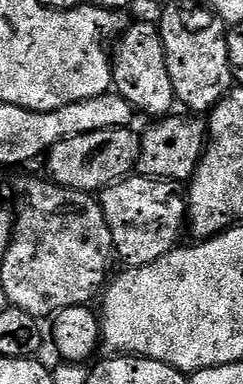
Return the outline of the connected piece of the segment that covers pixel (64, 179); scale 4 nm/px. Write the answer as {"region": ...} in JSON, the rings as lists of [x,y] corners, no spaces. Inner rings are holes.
{"region":[[[128,126],[86,132],[82,136],[70,136],[48,150],[47,177],[57,186],[65,186],[83,194],[95,195],[106,187],[129,177],[136,169],[139,155],[140,134],[132,131],[132,128]]]}

